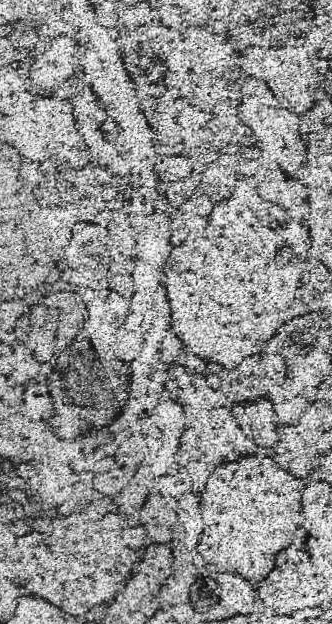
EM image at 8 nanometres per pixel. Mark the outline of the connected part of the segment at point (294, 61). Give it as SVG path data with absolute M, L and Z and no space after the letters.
M274 47L264 51L264 81L274 91L276 99L294 115L304 115L314 101L316 67L298 47Z

